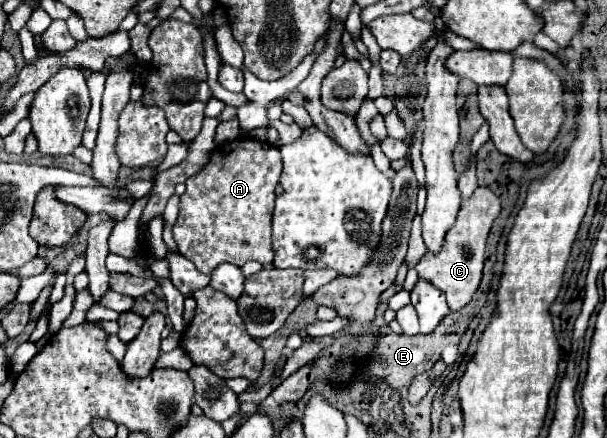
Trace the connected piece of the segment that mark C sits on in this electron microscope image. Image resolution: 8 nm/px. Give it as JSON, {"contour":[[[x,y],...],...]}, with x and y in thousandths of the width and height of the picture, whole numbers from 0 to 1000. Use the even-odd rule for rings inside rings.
{"contour":[[[786,429],[783,443],[759,466],[753,507],[746,525],[740,525],[727,580],[703,575],[697,594],[684,607],[694,639],[710,644],[717,658],[723,658],[736,676],[736,694],[746,712],[766,703],[792,648],[796,598],[799,598],[799,548],[822,479],[825,479],[822,452],[806,429]]]}

